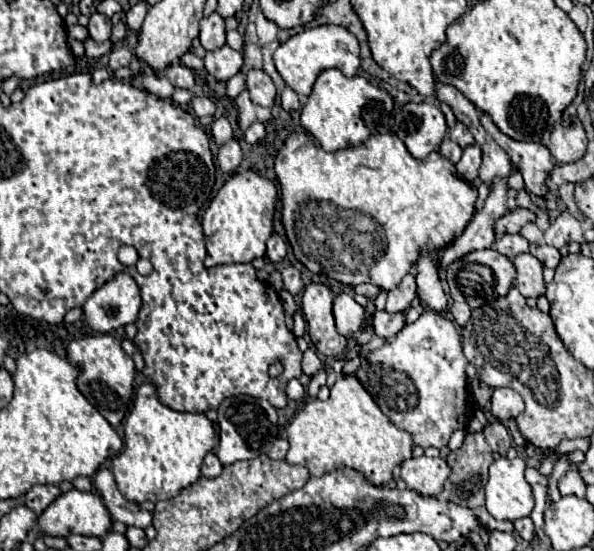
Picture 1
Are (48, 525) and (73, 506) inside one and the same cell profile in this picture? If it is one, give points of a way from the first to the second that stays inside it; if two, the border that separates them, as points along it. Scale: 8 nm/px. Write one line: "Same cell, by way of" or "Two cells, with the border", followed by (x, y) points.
Same cell, by way of (48, 523), (69, 499)

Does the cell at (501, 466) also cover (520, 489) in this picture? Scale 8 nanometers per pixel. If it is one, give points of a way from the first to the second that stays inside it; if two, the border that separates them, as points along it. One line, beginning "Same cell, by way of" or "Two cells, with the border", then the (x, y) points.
Same cell, by way of (507, 481)

